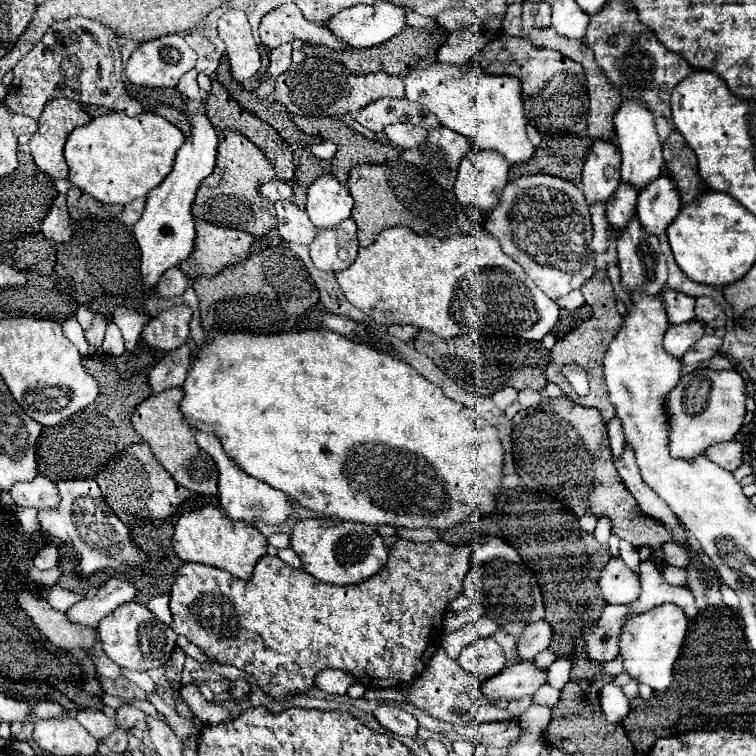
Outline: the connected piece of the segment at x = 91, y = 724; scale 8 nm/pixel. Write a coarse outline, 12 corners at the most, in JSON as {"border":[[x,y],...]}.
{"border":[[98,709],[76,713],[80,725],[98,741],[116,731],[116,721]]}

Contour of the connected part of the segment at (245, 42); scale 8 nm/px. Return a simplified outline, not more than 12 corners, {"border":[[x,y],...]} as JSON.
{"border":[[226,11],[218,35],[236,81],[261,67],[261,52],[246,15]]}

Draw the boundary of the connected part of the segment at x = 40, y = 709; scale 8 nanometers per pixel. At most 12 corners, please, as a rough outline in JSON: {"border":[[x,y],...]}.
{"border":[[52,701],[34,703],[36,719],[64,715],[64,707]]}

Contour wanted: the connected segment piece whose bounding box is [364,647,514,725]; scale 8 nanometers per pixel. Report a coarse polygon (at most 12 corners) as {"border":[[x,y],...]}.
{"border":[[440,647],[402,693],[368,689],[364,699],[408,701],[454,723],[512,721],[482,698],[482,683]]}

